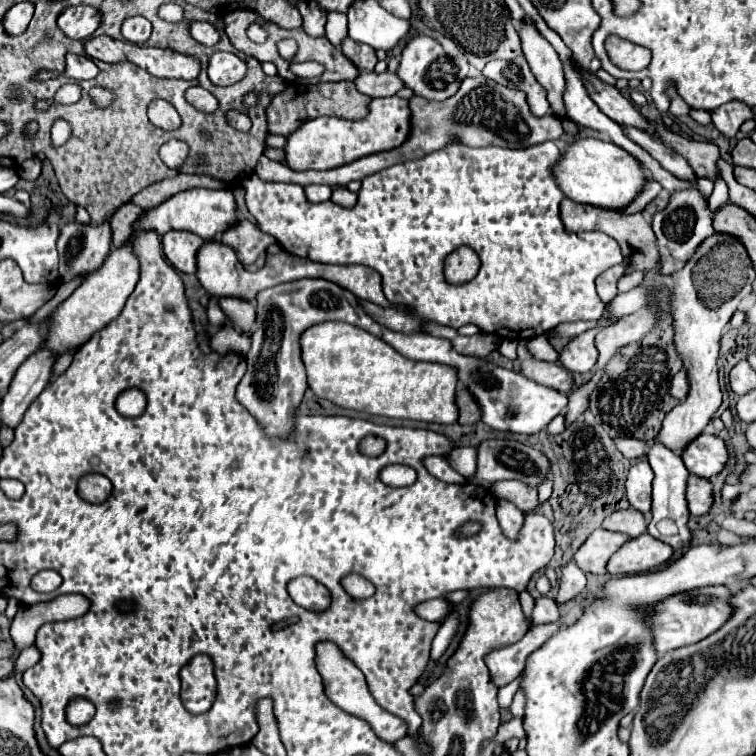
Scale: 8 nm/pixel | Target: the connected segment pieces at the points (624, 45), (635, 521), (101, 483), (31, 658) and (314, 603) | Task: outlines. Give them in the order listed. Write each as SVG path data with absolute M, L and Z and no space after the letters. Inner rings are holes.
M609 36L605 49L613 64L627 71L640 71L651 62L651 50L619 36Z
M617 510L603 520L603 528L609 532L621 532L635 538L647 532L647 520L637 510Z
M93 472L81 476L77 486L79 496L89 504L101 504L111 494L111 490L113 490L113 484L107 482L107 476L93 474Z
M34 644L25 648L17 658L13 672L24 672L38 663L40 658L41 653Z
M299 576L287 584L289 596L295 604L309 610L325 610L329 606L329 592L323 584L309 576Z

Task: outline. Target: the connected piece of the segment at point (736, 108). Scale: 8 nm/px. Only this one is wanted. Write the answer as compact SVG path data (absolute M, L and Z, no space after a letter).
M731 102L727 106L721 106L719 110L715 110L713 114L713 124L715 128L727 136L727 138L735 138L735 134L739 132L739 126L753 118L753 110L743 106L743 102Z

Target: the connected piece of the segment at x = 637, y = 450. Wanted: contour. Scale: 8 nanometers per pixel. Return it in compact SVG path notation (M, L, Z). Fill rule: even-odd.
M615 438L615 448L629 460L637 460L637 458L645 458L647 454L647 442L635 440L635 438Z

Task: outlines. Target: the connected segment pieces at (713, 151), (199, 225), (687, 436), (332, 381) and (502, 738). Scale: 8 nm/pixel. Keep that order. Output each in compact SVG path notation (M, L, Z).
M655 124L653 128L655 128L655 136L663 144L669 144L679 156L683 156L697 176L709 176L711 180L715 180L719 148L714 143L683 138L667 130L663 124Z
M193 188L193 190L185 190L179 192L175 196L171 196L169 200L165 200L163 204L159 204L153 210L147 210L141 214L141 218L135 222L135 228L143 226L151 226L153 230L157 230L159 234L173 230L187 230L193 232L197 236L201 236L205 242L211 242L215 238L219 238L225 230L237 226L237 204L233 200L231 190L205 190L205 188Z
M715 232L699 244L681 270L667 276L667 282L669 312L673 318L673 346L681 362L687 364L685 372L689 380L689 394L665 416L657 440L675 450L675 454L681 454L683 448L703 432L721 406L721 390L717 380L719 340L727 322L739 310L741 300L751 294L755 270L747 250L735 236Z
M321 322L307 328L299 338L299 346L309 388L319 398L373 416L437 424L457 422L457 382L451 366L403 358L383 340L345 322Z
M511 720L511 722L507 722L507 724L501 724L495 740L503 744L503 742L507 742L507 740L513 738L513 736L517 736L517 738L523 738L523 736L525 736L523 726L521 726L521 720Z

